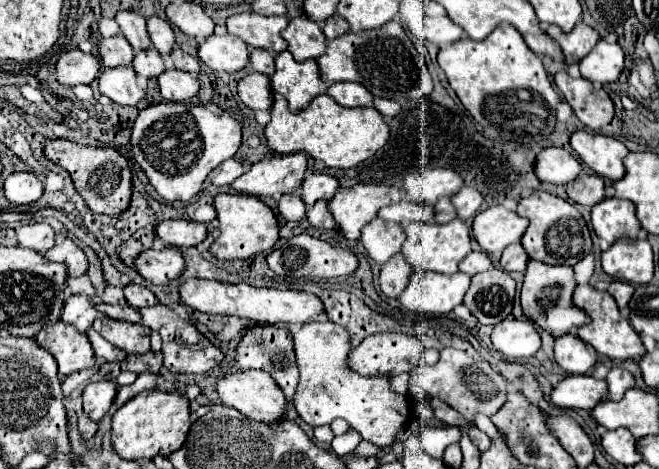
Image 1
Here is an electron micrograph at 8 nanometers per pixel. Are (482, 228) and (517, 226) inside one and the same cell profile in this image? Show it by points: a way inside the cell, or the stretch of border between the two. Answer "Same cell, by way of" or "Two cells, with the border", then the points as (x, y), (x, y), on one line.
Same cell, by way of (500, 233)

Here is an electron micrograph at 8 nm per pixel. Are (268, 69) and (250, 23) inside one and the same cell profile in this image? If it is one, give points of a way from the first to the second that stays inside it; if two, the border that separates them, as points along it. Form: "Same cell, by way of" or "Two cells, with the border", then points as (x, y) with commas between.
Two cells, with the border (250, 48), (259, 48), (262, 50), (267, 50), (268, 52), (274, 54)

